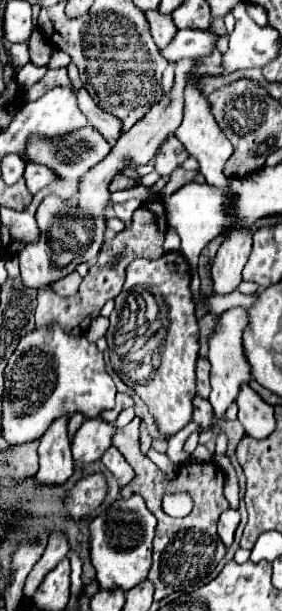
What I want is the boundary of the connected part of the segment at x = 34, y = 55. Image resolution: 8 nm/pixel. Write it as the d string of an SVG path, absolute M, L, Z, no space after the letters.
M34 26L34 30L32 30L32 36L28 40L28 46L30 46L30 62L34 66L48 64L52 49L51 46L48 46L44 34L38 30L38 26Z

